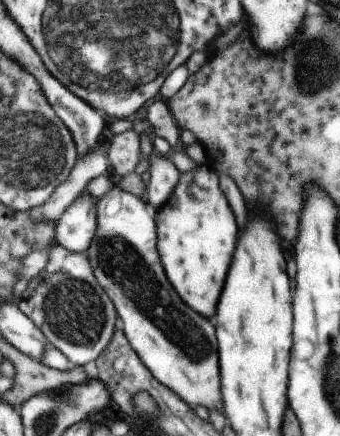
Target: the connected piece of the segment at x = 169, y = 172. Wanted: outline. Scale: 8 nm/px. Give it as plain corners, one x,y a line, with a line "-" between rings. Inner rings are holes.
146,135
140,137
140,151
142,151
143,157
148,156
150,159
147,169
150,173
150,179
148,179
145,201
154,209
160,209
168,201
181,173
168,159
154,151

